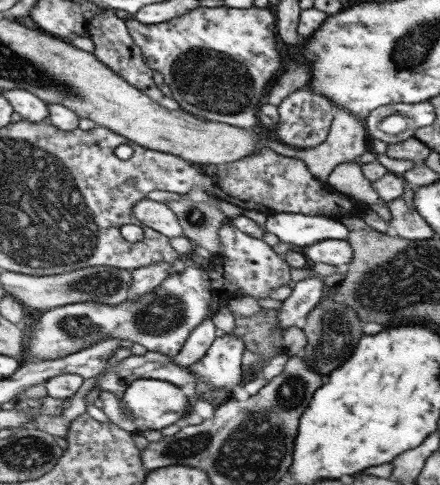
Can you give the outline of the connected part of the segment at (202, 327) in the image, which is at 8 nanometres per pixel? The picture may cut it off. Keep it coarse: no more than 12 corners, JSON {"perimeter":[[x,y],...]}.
{"perimeter":[[203,320],[171,357],[181,367],[199,361],[215,339],[215,326]]}

